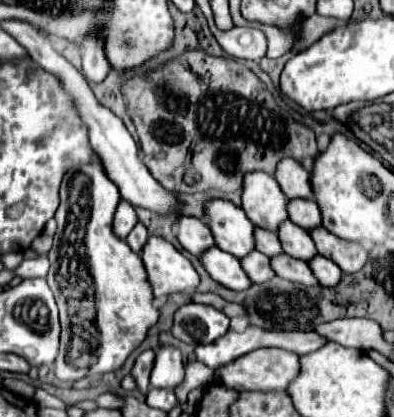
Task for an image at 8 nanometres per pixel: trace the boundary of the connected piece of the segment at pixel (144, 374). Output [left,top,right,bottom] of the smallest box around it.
[131,349,155,395]

